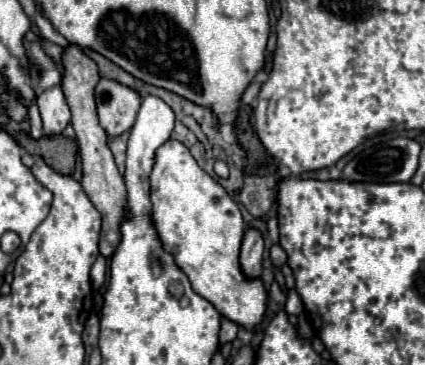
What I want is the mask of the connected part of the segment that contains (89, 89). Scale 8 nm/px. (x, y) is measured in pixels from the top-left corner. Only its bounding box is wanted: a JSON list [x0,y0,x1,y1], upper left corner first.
[61,45,125,259]

